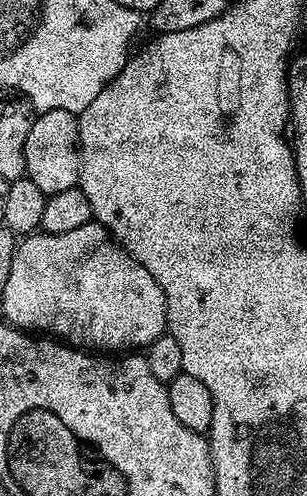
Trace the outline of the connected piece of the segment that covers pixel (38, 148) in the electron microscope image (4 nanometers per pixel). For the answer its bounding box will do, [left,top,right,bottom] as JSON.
[25,109,81,196]

